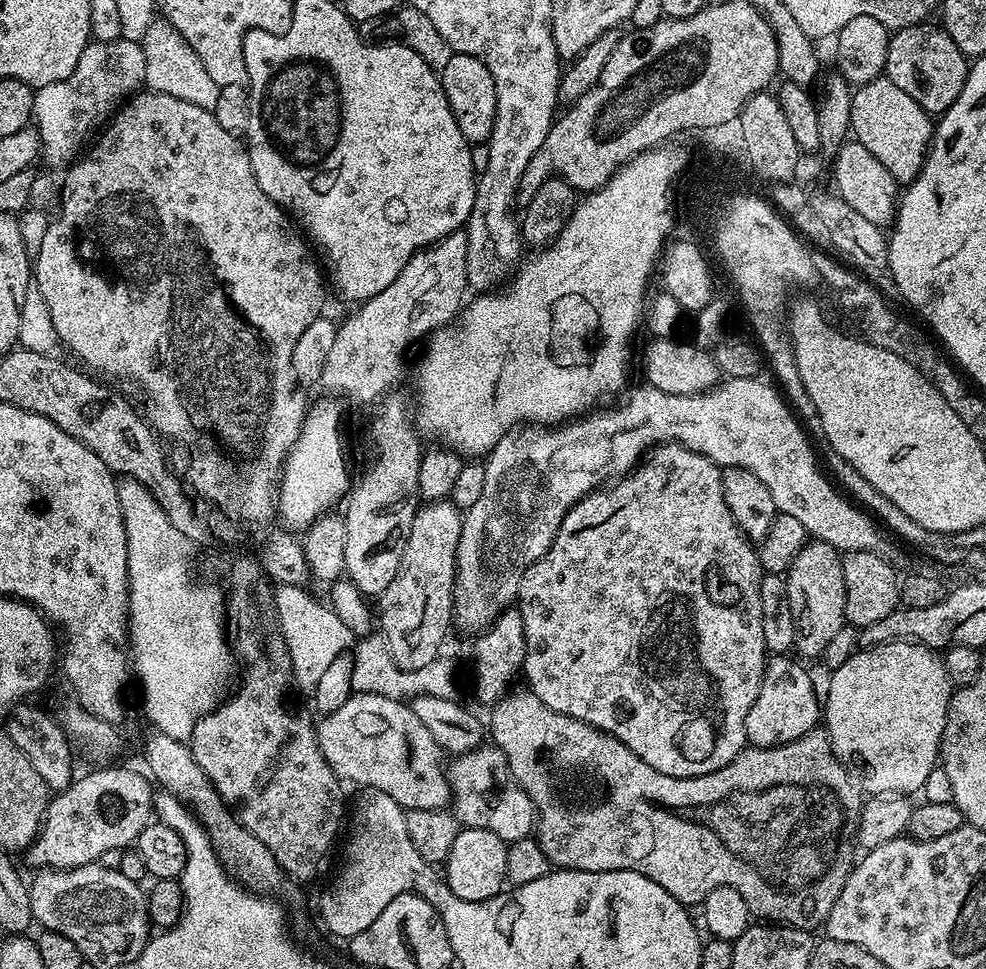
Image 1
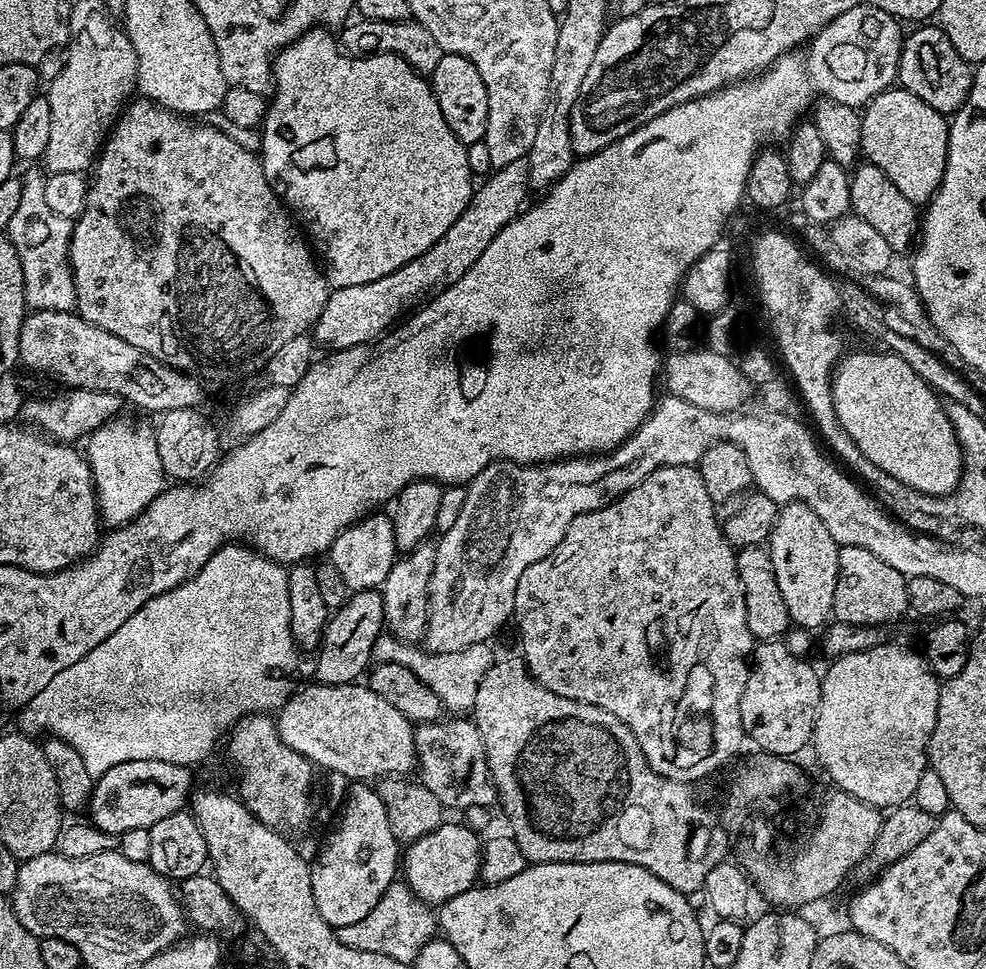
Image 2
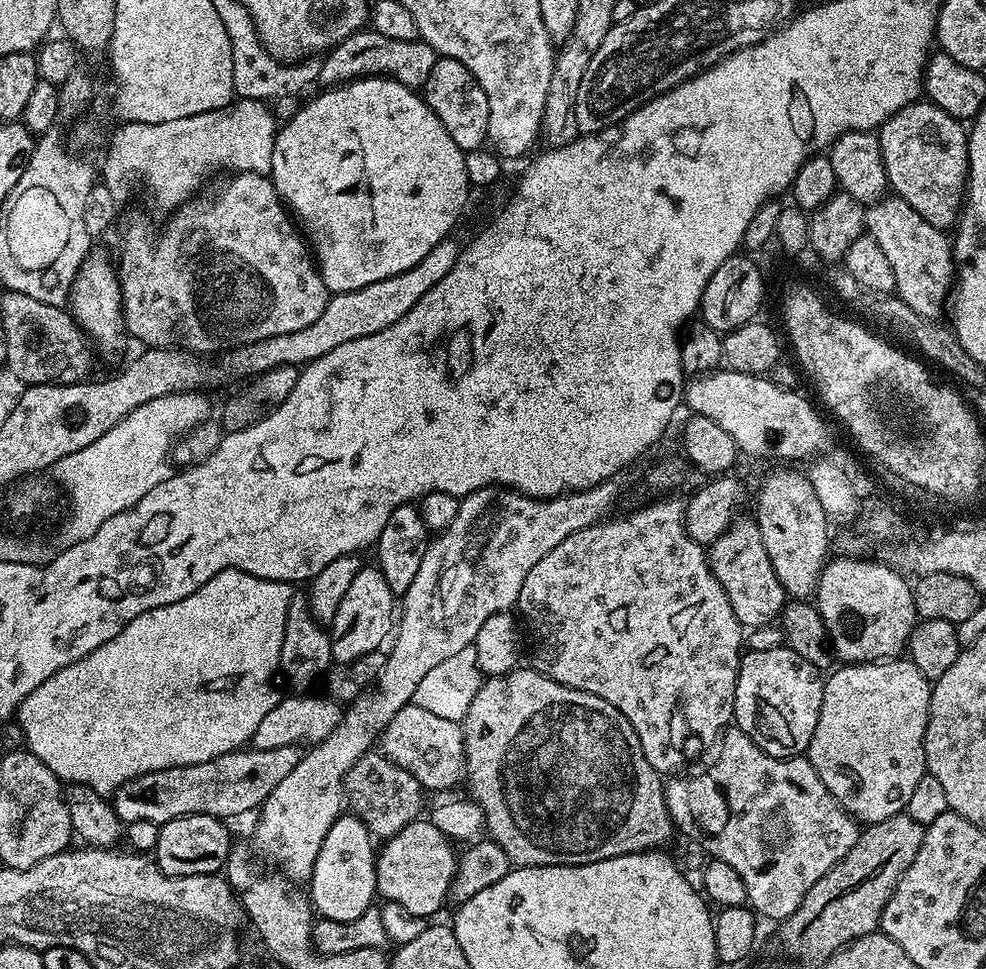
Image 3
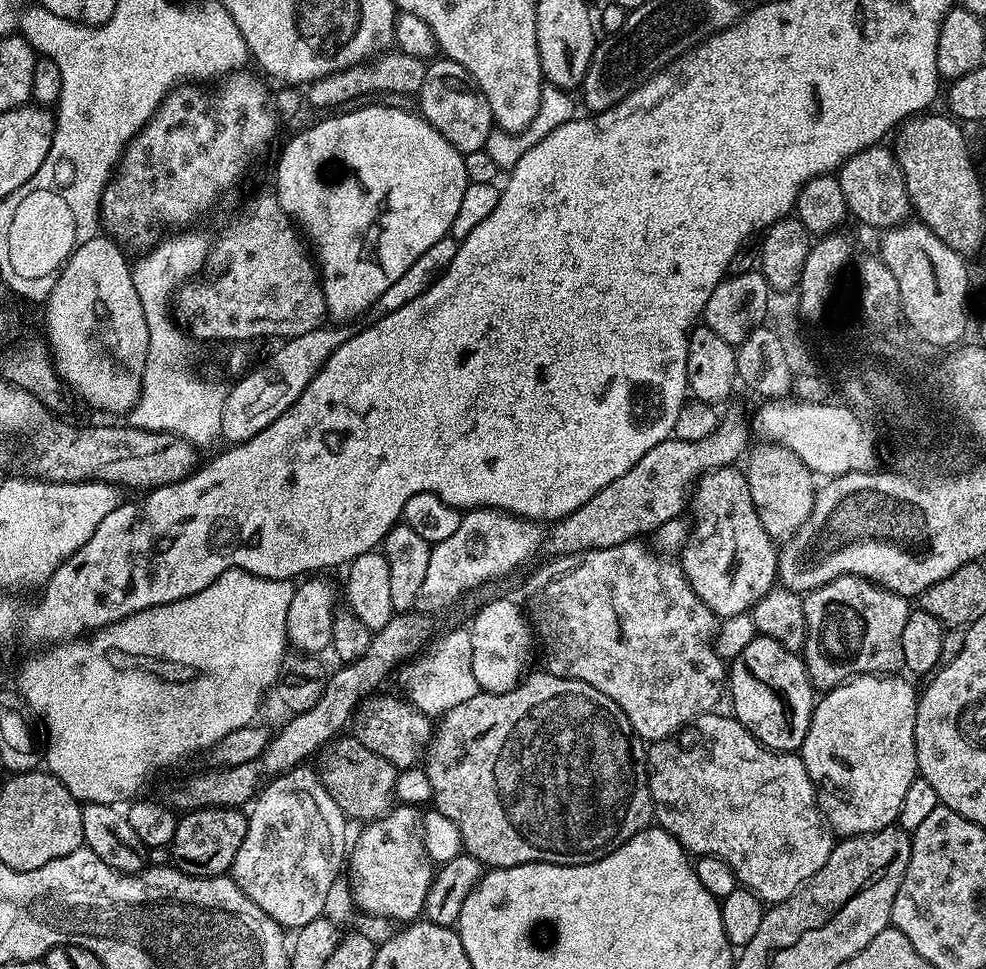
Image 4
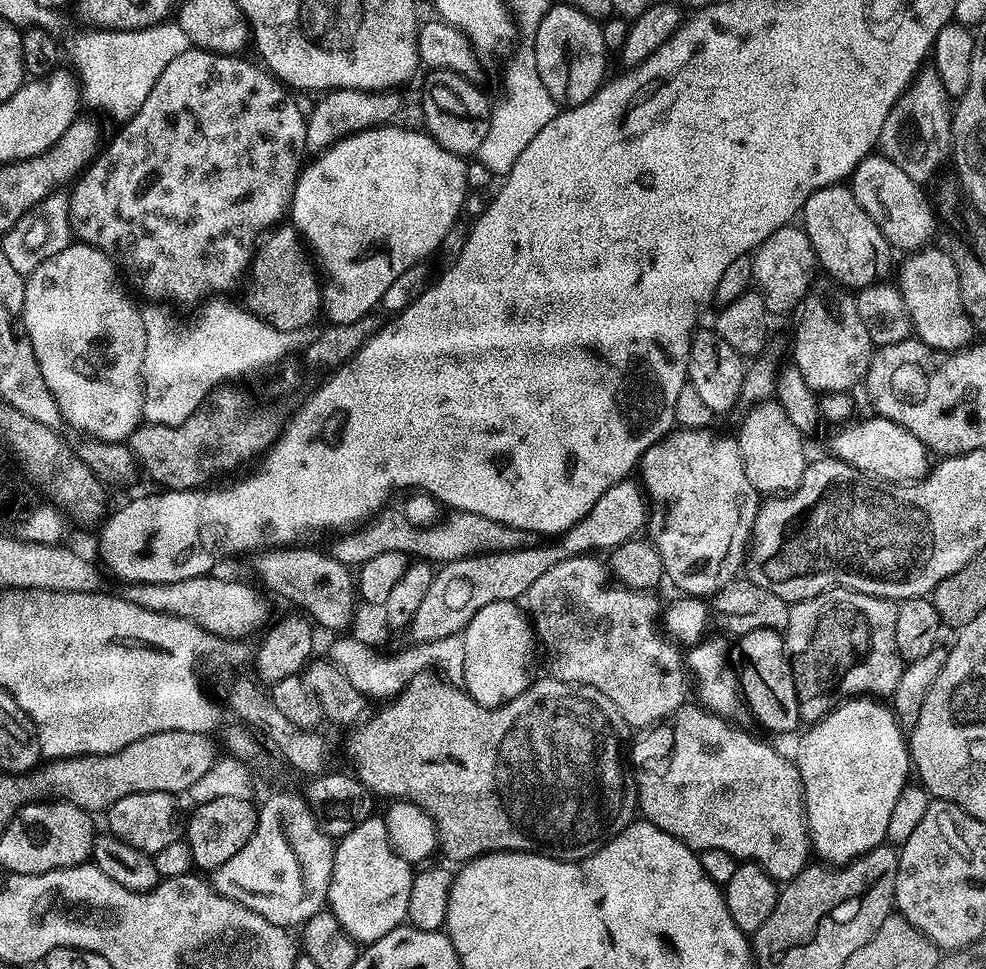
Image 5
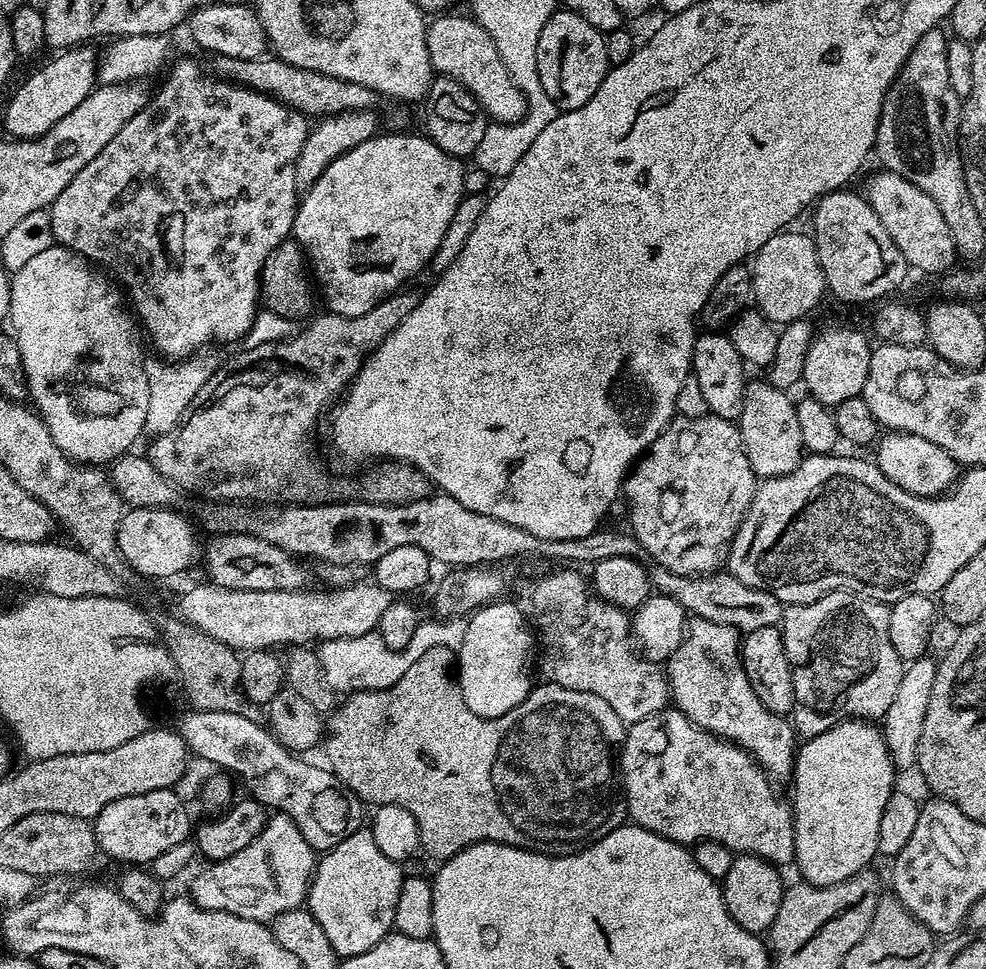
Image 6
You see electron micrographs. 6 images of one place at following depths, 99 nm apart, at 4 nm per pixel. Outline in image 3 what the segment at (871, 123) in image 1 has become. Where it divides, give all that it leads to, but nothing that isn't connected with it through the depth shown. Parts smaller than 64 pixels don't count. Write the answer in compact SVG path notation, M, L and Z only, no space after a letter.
M913 102L898 110L878 129L886 184L930 226L948 230L955 225L966 199L968 134L965 125L931 102Z

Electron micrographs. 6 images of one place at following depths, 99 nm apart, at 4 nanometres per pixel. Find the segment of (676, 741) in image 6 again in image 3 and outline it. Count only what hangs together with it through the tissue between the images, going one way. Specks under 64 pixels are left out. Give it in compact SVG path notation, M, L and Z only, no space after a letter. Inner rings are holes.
M735 726L729 727L723 733L722 739L719 741L718 749L720 753L716 756L716 761L712 764L712 769L708 772L708 780L712 784L716 784L716 788L720 791L720 796L716 792L700 792L700 784L696 780L680 780L677 784L669 783L666 788L668 798L668 812L672 816L673 823L677 829L680 828L692 840L700 840L700 844L709 853L711 859L727 862L731 868L742 877L742 883L746 885L746 894L748 895L747 903L750 905L757 917L773 922L785 920L790 914L794 914L794 910L798 910L798 906L802 906L802 898L806 898L806 894L810 890L810 886L814 886L814 882L818 882L818 878L822 878L830 869L834 867L842 858L846 858L846 854L850 854L850 850L854 846L854 842L858 842L862 831L861 825L848 811L840 807L838 801L830 794L830 790L826 790L826 786L822 782L822 778L818 778L818 774L814 770L814 766L804 756L791 756L790 758L774 758L770 754L762 751L754 741L745 734L741 728ZM724 804L724 808L728 813L724 816L720 828L716 824L712 824L712 820L716 820L720 816L720 807Z

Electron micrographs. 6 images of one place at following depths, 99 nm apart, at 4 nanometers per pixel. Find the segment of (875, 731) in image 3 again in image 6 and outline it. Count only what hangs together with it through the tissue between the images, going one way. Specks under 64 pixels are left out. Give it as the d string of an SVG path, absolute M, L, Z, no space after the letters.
M844 720L841 724L835 724L830 730L826 730L817 736L809 736L799 745L796 762L794 765L794 781L796 780L796 800L791 801L794 813L794 842L796 843L796 854L794 857L795 867L800 867L800 872L809 884L834 886L843 880L849 880L854 874L865 871L872 859L877 859L878 853L878 826L882 823L882 810L886 810L886 802L892 796L894 785L898 775L897 769L892 763L888 747L884 741L883 731L875 723L866 720Z

